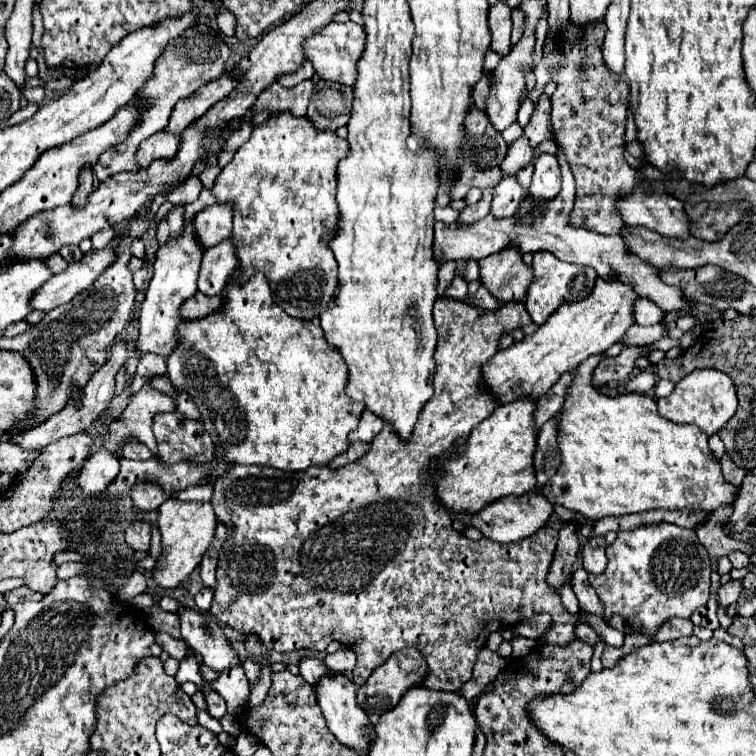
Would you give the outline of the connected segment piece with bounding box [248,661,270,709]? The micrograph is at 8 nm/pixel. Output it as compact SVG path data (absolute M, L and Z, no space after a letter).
M260 661L260 667L262 667L262 675L260 675L258 683L254 685L254 689L250 693L250 701L248 701L250 709L260 707L264 697L266 697L266 693L268 693L268 689L270 689L270 667L268 667L266 661Z

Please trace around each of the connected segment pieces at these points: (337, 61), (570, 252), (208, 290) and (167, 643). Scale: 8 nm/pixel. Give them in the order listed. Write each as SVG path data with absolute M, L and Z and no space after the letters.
M348 21L348 23L330 23L316 35L304 41L304 53L314 63L316 73L326 81L340 81L346 85L354 85L356 79L356 63L362 57L362 51L366 47L366 33L364 27Z
M558 147L558 163L560 163L560 169L562 169L562 191L558 193L558 197L554 197L552 201L546 203L546 211L544 213L536 213L534 219L522 219L522 221L514 221L512 217L496 219L496 217L488 215L488 217L484 217L484 219L480 219L476 223L470 223L470 225L466 225L466 223L452 223L452 225L448 225L448 223L436 221L433 245L435 260L438 263L458 261L458 259L480 261L486 255L498 253L500 249L504 249L510 243L514 243L514 245L520 247L522 253L550 251L562 261L594 267L600 277L608 277L610 273L616 273L618 277L622 277L622 281L634 285L634 291L640 297L652 299L664 311L686 309L688 301L682 297L682 291L662 283L660 271L656 267L650 267L642 259L638 259L634 255L628 255L620 235L600 235L600 233L594 233L594 231L588 231L588 229L580 229L580 227L574 229L574 227L568 225L568 213L572 211L572 203L574 203L574 177L572 177L570 165L566 163L566 155L564 155L562 147Z
M230 237L206 249L198 277L198 289L204 295L220 295L236 265L238 255L234 255L234 245L230 243Z
M158 633L156 635L156 643L158 645L162 645L162 649L170 655L170 657L174 657L176 661L182 661L182 659L186 659L188 655L190 655L190 647L186 645L186 641L182 641L182 639L174 639L174 637L170 637L168 633Z

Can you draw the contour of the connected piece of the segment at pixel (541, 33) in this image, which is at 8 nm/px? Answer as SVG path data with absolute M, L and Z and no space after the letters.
M546 13L546 15L542 17L542 19L540 19L538 25L536 26L536 47L535 47L535 57L532 63L533 68L536 67L536 65L538 65L543 55L544 41L548 31L547 18L548 13Z

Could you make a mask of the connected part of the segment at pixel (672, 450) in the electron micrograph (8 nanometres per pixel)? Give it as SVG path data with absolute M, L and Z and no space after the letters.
M598 353L598 355L592 355L590 359L582 361L576 369L576 379L568 391L568 397L566 397L566 403L562 407L564 415L562 415L562 421L560 421L560 453L562 453L562 465L558 467L556 475L552 477L552 495L550 495L550 483L544 485L542 493L548 501L552 503L558 503L558 505L564 505L566 509L570 511L576 511L580 515L584 515L586 519L590 521L596 521L596 519L602 519L602 517L620 517L620 515L630 515L630 513L642 513L642 511L650 511L650 509L690 509L690 511L706 511L706 513L712 513L716 511L718 507L722 505L734 505L734 501L738 499L738 493L740 489L738 487L732 487L732 483L728 483L722 475L722 469L720 469L720 461L714 457L714 453L710 451L708 447L708 435L704 431L700 431L696 425L678 425L678 423L670 423L668 419L664 419L658 409L656 409L656 401L650 397L650 395L640 395L640 393L622 393L618 397L608 397L608 395L602 395L598 389L594 389L590 385L590 377L592 377L592 371L594 367L600 363L604 355Z

